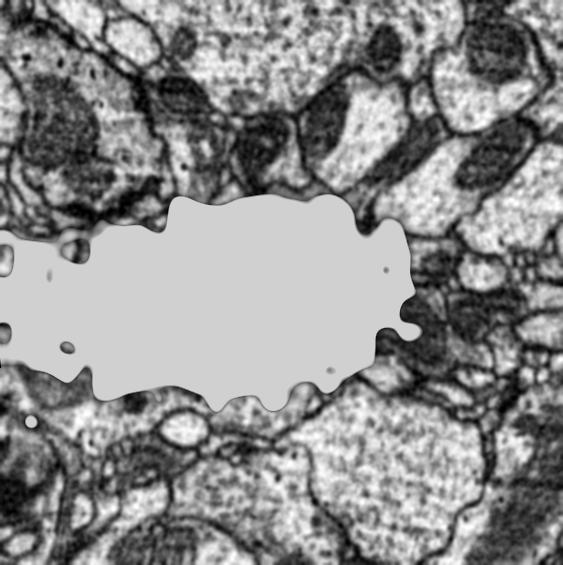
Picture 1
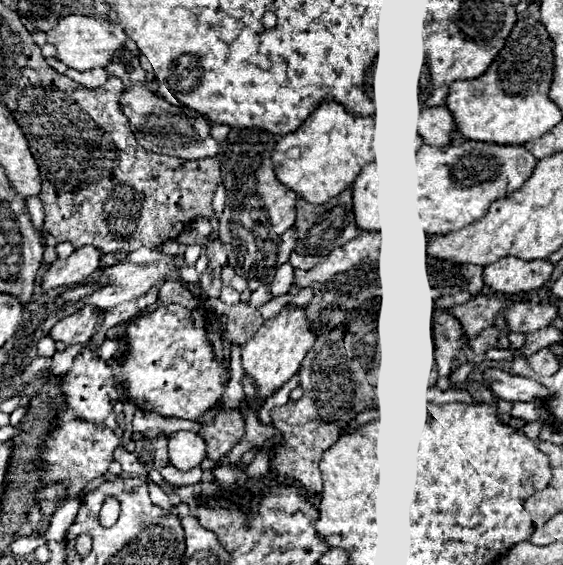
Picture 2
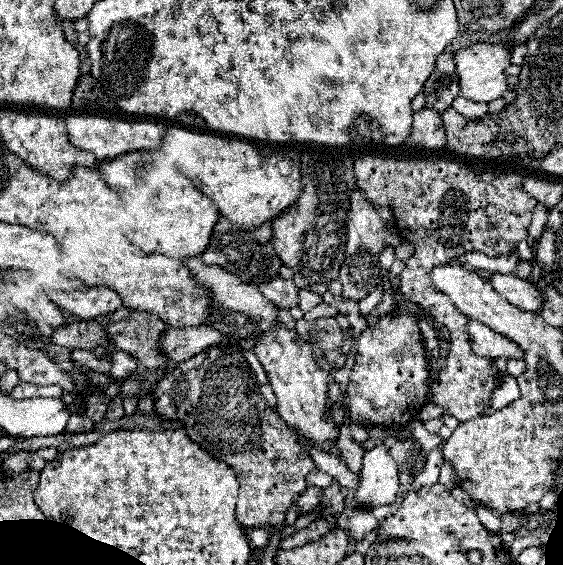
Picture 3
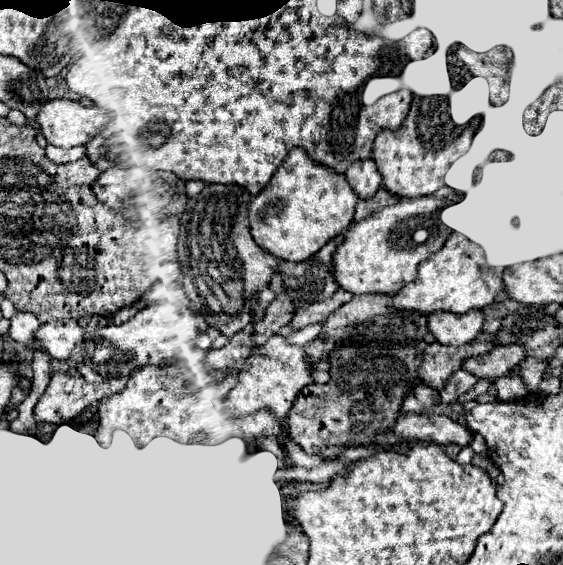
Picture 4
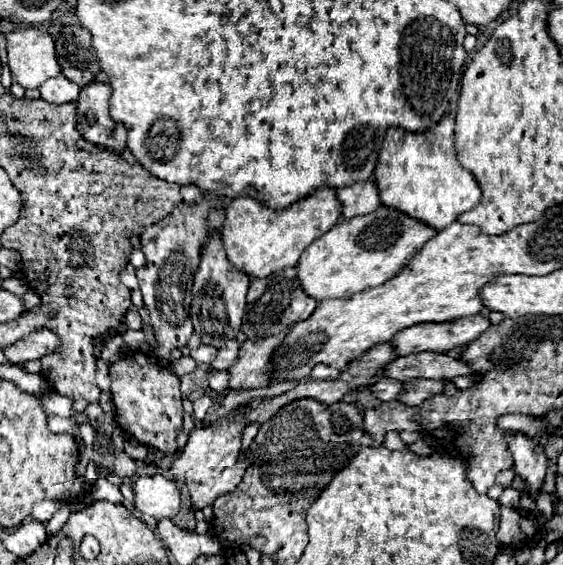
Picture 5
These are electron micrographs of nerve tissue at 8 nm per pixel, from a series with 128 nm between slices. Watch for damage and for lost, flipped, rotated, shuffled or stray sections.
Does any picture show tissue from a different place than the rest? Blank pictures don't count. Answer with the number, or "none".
none

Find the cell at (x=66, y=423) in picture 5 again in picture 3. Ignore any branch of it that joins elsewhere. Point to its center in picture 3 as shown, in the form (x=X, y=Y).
(x=507, y=390)

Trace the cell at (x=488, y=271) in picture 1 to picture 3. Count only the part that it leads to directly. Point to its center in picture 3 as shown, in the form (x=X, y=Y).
(x=85, y=303)

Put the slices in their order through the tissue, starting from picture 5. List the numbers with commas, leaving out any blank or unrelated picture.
5, 3, 2, 4, 1

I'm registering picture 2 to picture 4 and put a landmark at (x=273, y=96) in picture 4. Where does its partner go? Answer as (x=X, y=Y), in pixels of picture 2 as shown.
(x=311, y=28)

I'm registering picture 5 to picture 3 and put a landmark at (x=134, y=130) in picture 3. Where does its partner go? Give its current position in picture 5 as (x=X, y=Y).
(x=416, y=185)

